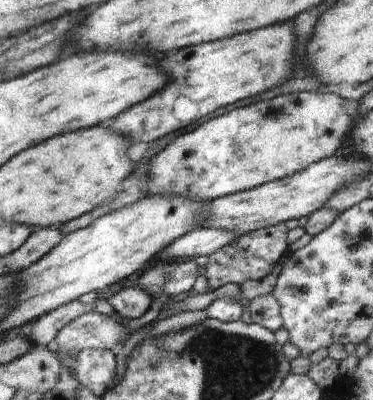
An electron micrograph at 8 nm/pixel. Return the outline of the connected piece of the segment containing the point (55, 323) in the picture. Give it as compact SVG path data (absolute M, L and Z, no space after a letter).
M81 301L73 302L57 307L53 312L48 312L40 316L37 321L32 324L32 329L27 332L30 341L35 345L50 347L54 344L56 334L72 320L75 320L83 313L92 310L92 304L84 304Z

